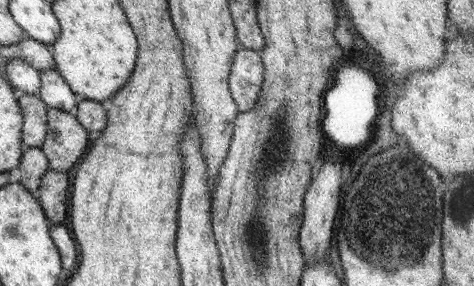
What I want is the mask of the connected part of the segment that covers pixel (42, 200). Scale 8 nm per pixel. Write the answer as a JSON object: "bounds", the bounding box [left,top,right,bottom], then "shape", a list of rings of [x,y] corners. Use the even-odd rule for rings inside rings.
{"bounds":[36,168,69,223],"shape":[[[49,168],[41,177],[36,196],[50,223],[63,223],[67,219],[67,199],[69,199],[67,172],[58,172]]]}

